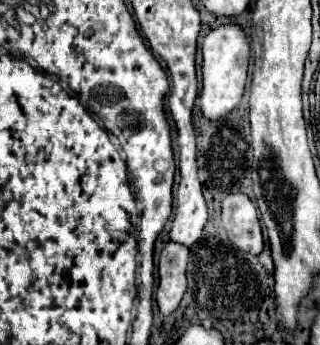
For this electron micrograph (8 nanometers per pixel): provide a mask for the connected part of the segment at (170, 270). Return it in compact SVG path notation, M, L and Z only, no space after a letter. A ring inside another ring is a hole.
M169 242L159 254L159 266L157 266L159 286L157 286L155 300L159 312L165 316L177 310L187 290L187 278L185 278L187 262L189 262L189 248L179 246L175 242Z

